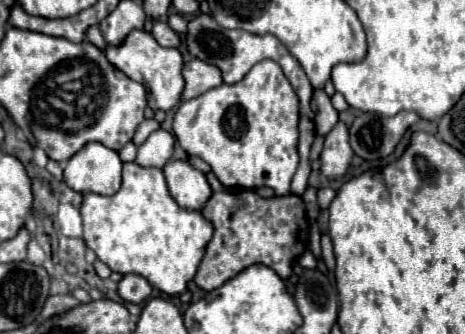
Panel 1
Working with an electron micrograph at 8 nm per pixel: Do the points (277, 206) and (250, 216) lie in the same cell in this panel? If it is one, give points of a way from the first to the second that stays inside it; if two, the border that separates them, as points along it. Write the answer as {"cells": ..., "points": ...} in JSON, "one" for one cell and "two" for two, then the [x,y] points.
{"cells":"one","points":[[271,202]]}

